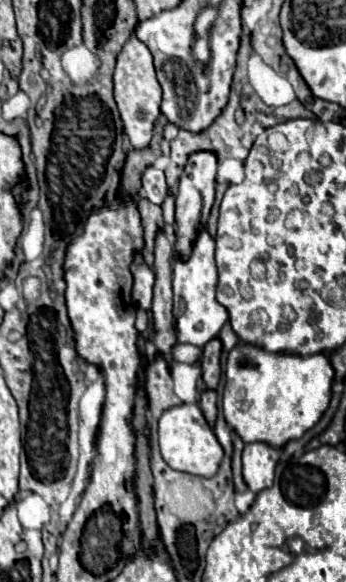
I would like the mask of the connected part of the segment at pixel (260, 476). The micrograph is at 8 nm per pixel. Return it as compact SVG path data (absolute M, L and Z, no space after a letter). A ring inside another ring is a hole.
M247 443L243 449L243 479L255 495L273 485L281 451L265 443Z

